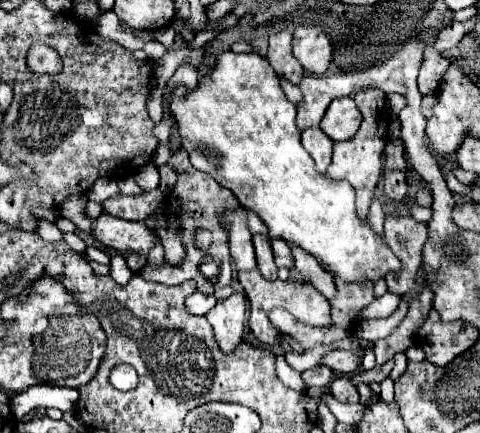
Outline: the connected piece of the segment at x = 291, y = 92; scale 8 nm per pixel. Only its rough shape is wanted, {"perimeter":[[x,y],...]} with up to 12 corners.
{"perimeter":[[287,78],[281,80],[281,88],[291,102],[301,100],[301,92],[295,84],[289,84]]}

